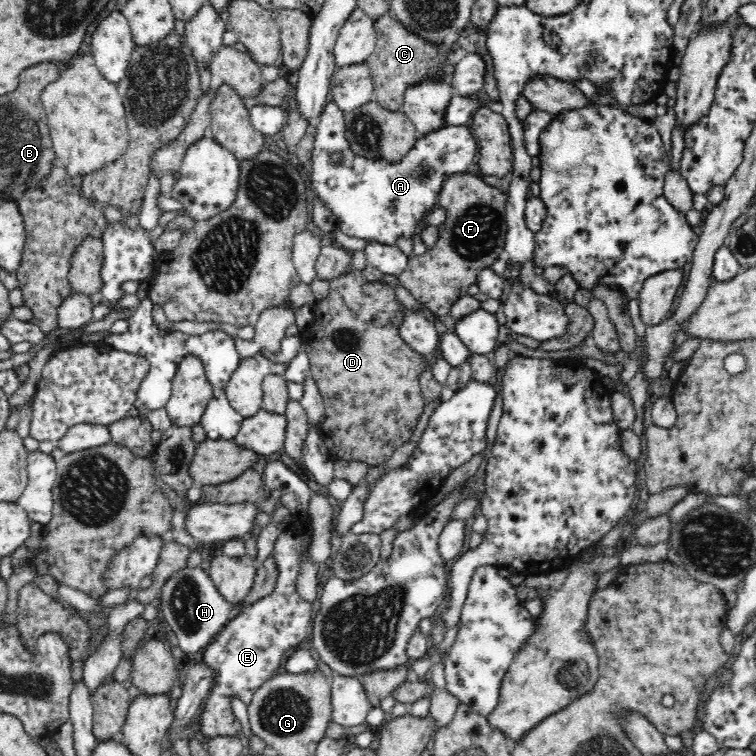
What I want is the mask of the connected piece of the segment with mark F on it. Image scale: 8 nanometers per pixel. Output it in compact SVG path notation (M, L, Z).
M473 171L453 174L442 186L442 192L438 196L437 206L446 208L448 219L439 226L440 236L438 242L427 251L418 256L410 257L406 270L395 276L396 286L408 290L412 298L422 304L436 317L448 315L454 303L467 294L467 288L475 283L478 270L486 266L490 267L498 258L505 245L507 196L503 191L485 183Z

